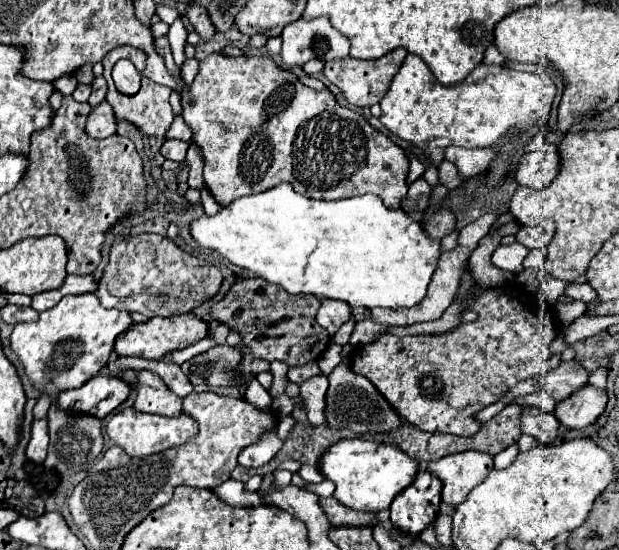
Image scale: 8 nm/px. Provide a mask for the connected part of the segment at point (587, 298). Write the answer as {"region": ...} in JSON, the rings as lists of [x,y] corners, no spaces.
{"region":[[[583,283],[583,285],[569,285],[567,287],[567,291],[565,291],[565,295],[569,295],[571,299],[575,299],[575,301],[583,301],[583,303],[587,303],[587,305],[597,305],[597,293],[593,293],[593,289],[587,285],[587,283]]]}

